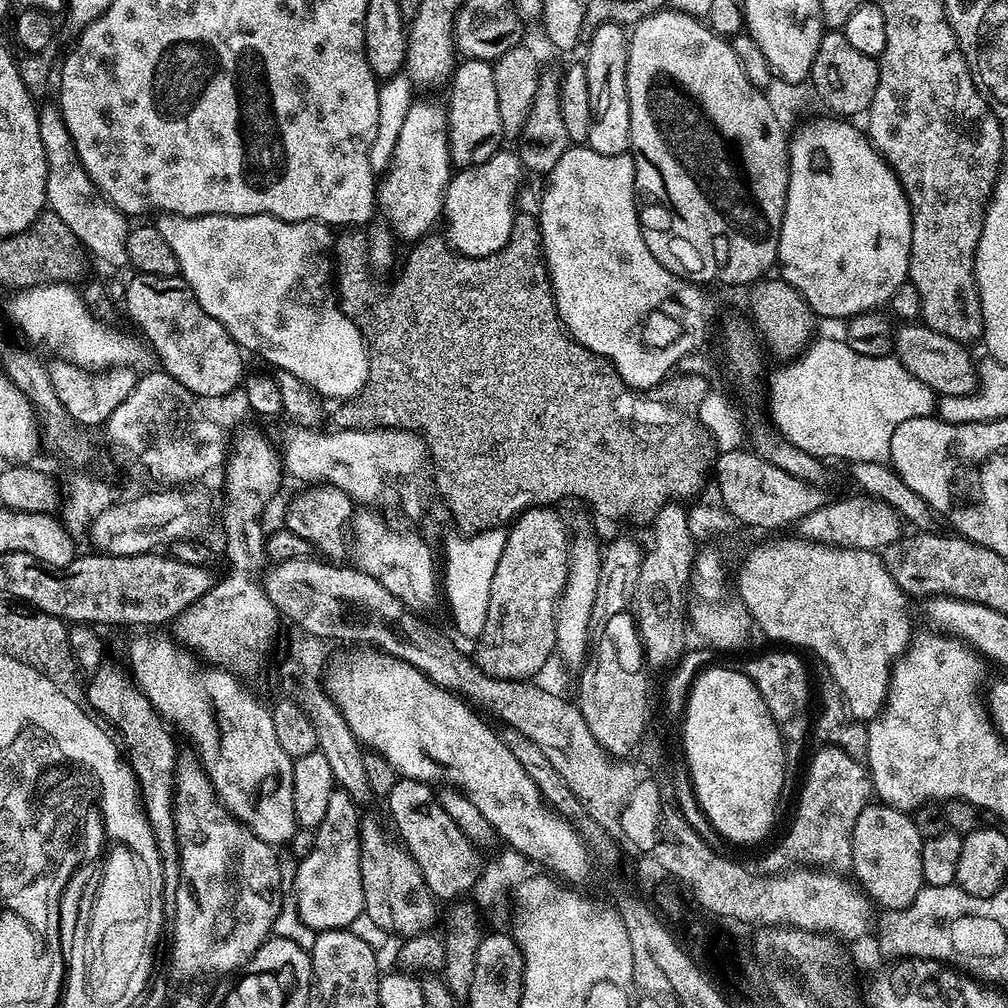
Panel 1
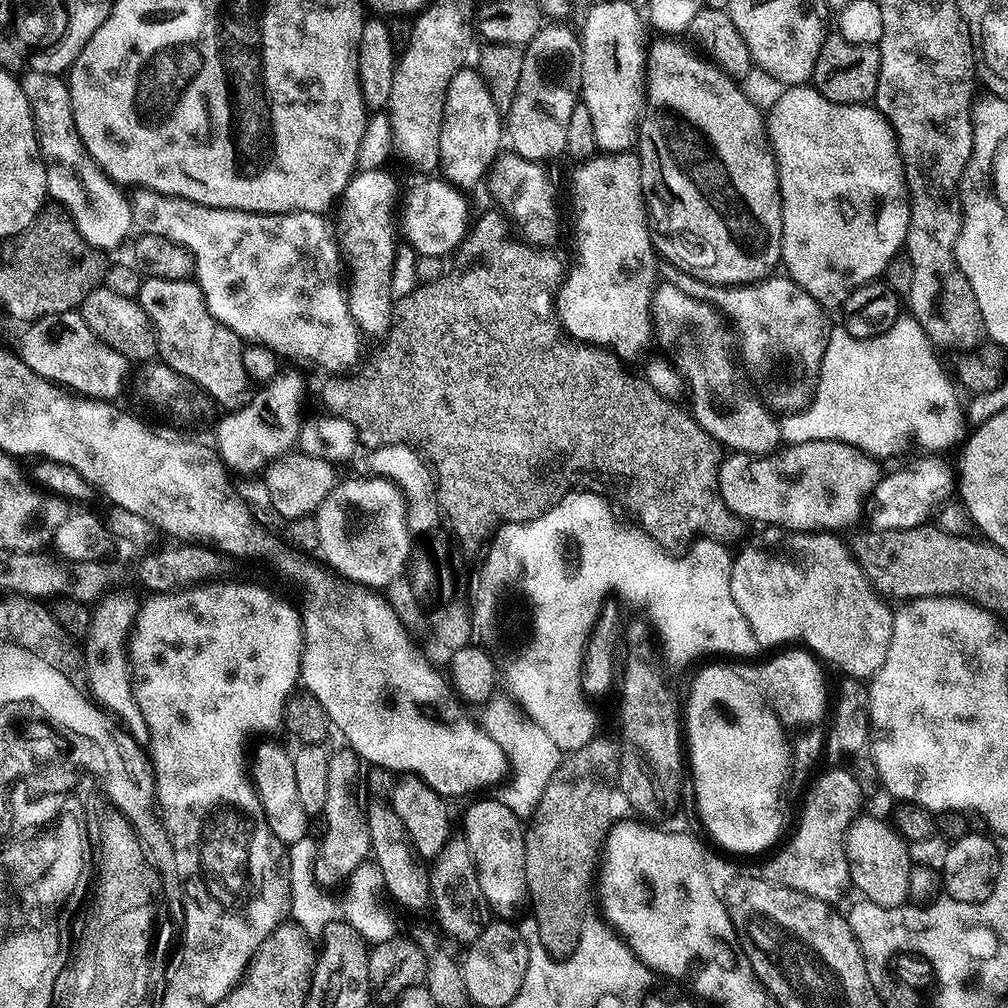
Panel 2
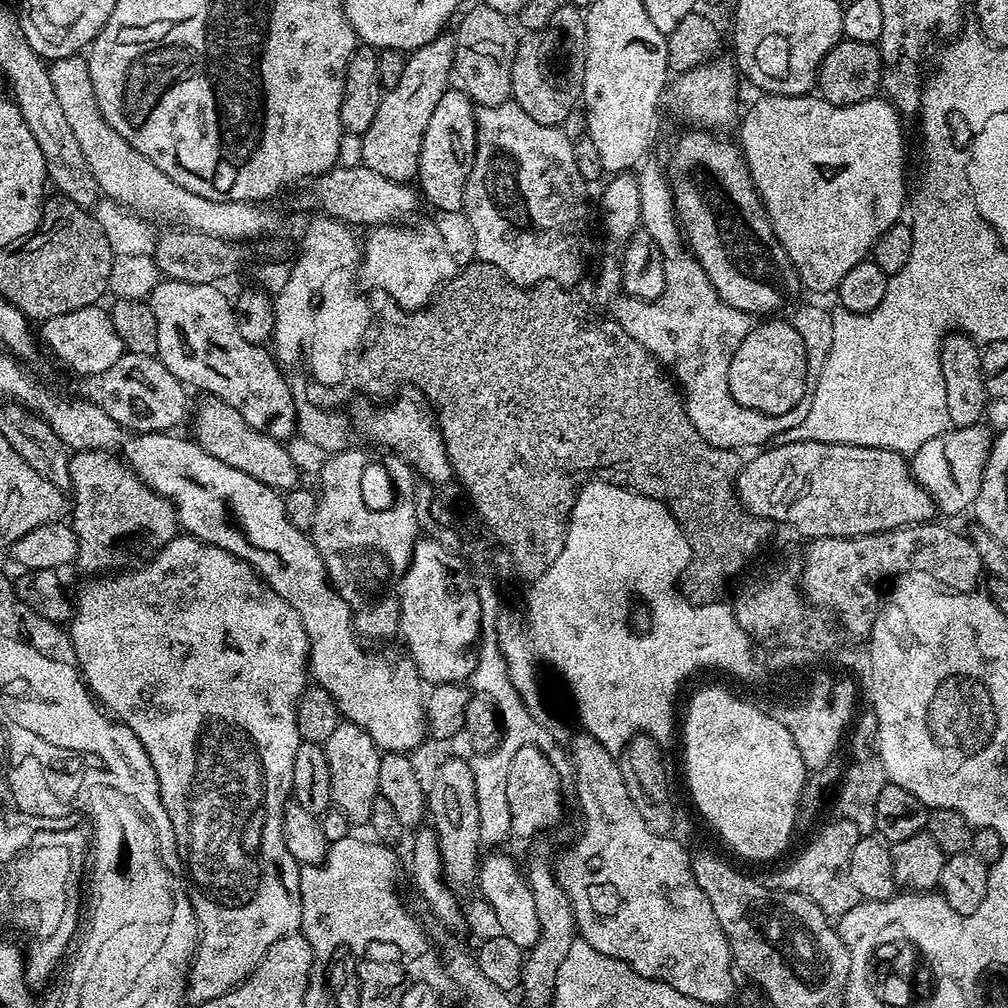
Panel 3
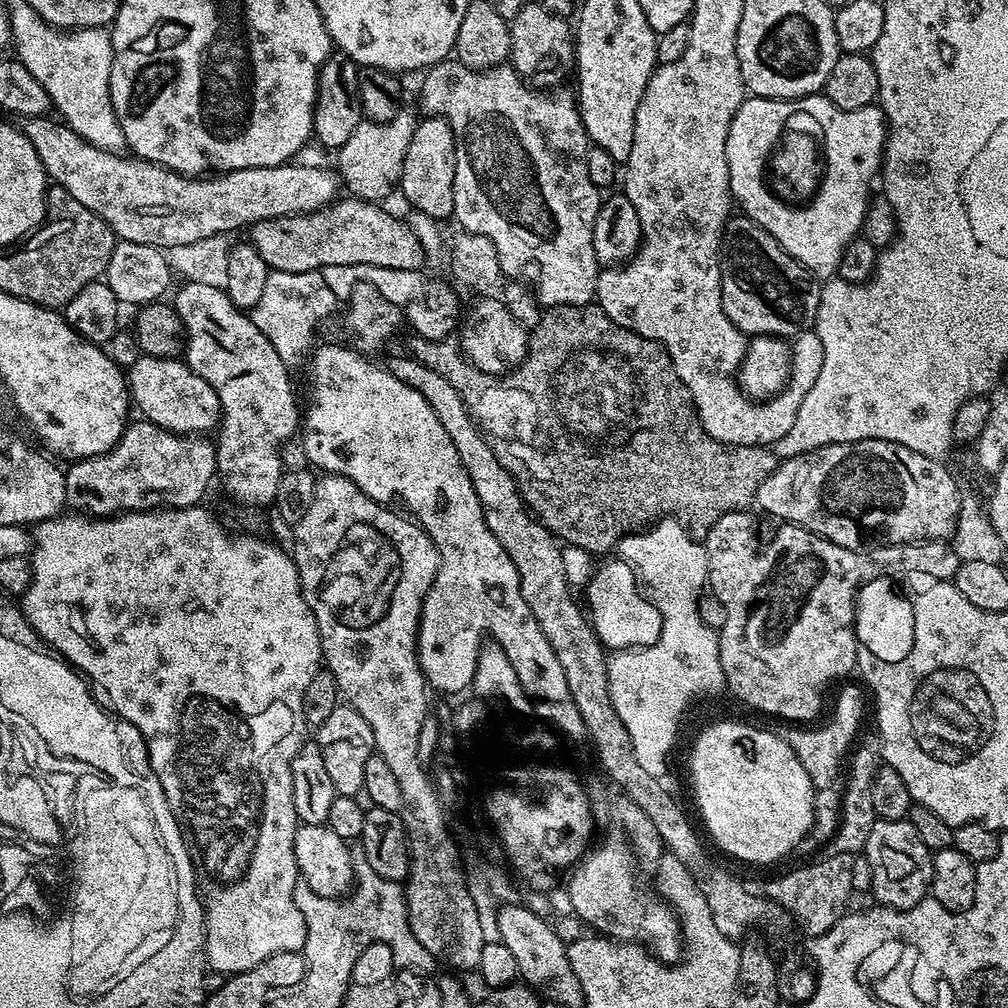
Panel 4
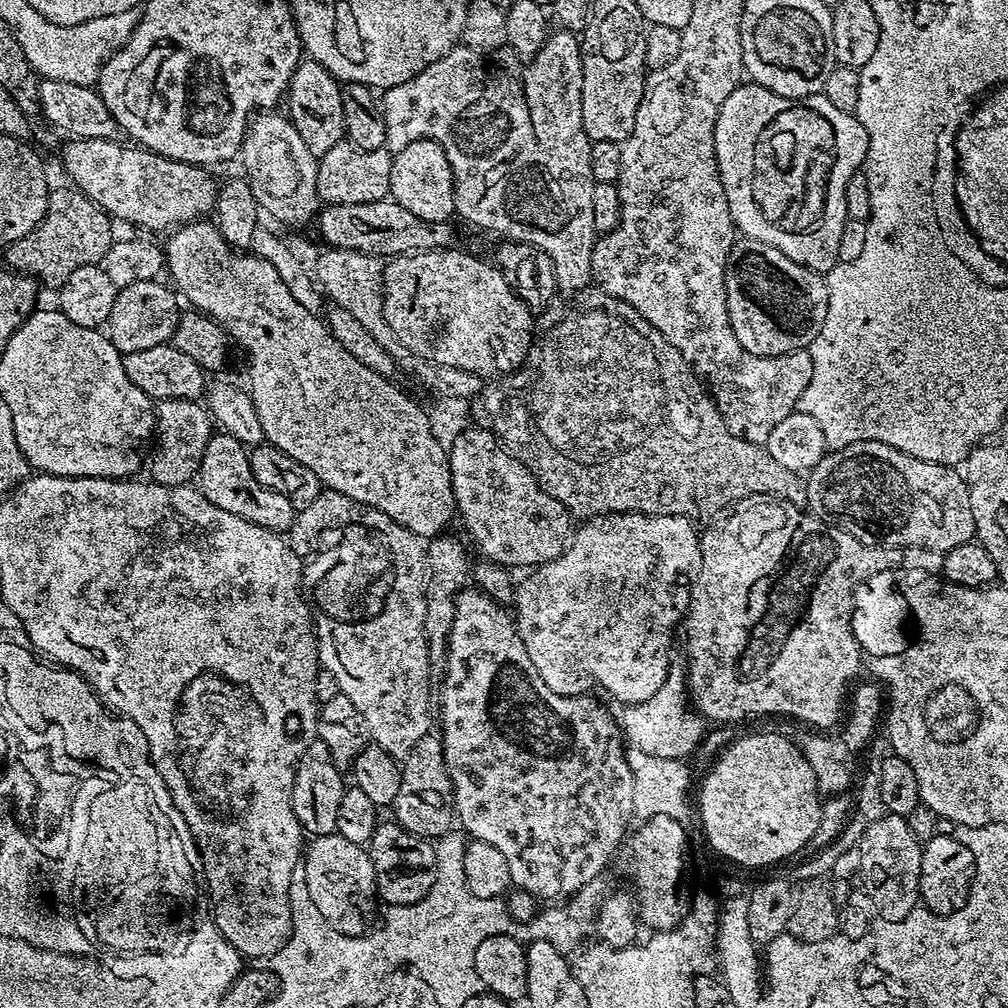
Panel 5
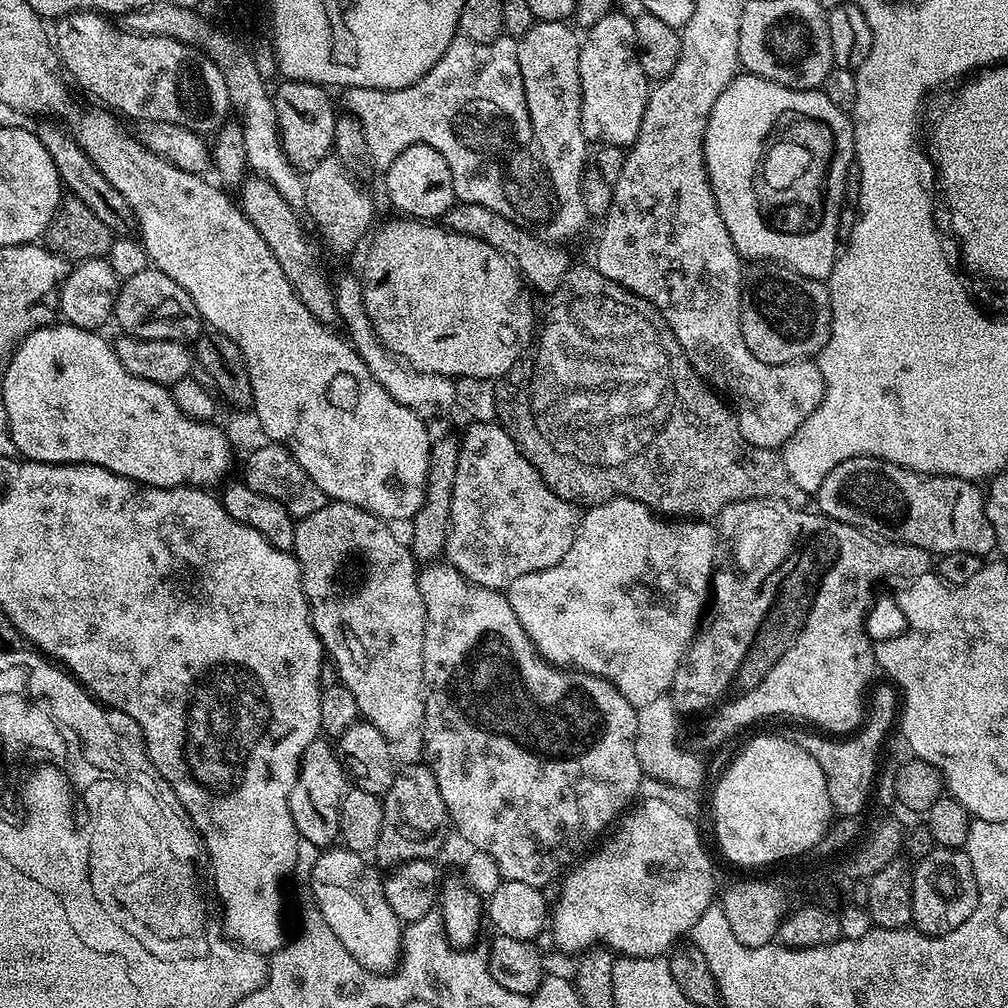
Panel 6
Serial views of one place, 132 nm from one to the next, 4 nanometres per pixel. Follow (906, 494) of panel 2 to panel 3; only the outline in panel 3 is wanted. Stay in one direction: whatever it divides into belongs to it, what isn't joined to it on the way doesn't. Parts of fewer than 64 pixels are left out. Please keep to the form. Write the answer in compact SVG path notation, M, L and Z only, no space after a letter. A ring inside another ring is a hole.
M983 423L968 428L953 427L941 436L930 438L930 442L922 442L920 449L911 453L912 477L941 513L956 516L975 505L976 495L984 481L984 467L992 453L993 439L993 429Z

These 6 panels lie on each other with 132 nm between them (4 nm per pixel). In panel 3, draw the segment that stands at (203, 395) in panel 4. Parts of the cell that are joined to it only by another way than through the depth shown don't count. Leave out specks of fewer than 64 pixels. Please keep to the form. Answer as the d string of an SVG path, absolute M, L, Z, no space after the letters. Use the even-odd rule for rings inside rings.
M205 395L203 399L197 408L195 405L191 435L200 448L206 450L206 454L218 458L218 462L226 462L226 466L234 466L250 474L250 478L258 478L258 482L271 488L291 490L297 487L298 467L279 439L269 436L264 430L253 428L233 406L227 405L218 397Z

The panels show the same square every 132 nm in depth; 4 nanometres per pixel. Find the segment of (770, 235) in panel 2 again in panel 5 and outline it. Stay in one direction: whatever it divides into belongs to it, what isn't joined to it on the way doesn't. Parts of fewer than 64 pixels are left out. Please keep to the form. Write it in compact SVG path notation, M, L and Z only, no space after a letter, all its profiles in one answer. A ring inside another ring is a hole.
M740 238L728 255L724 281L734 338L750 354L803 352L818 338L828 309L828 282L821 273L786 258L782 250L766 246L766 242Z

